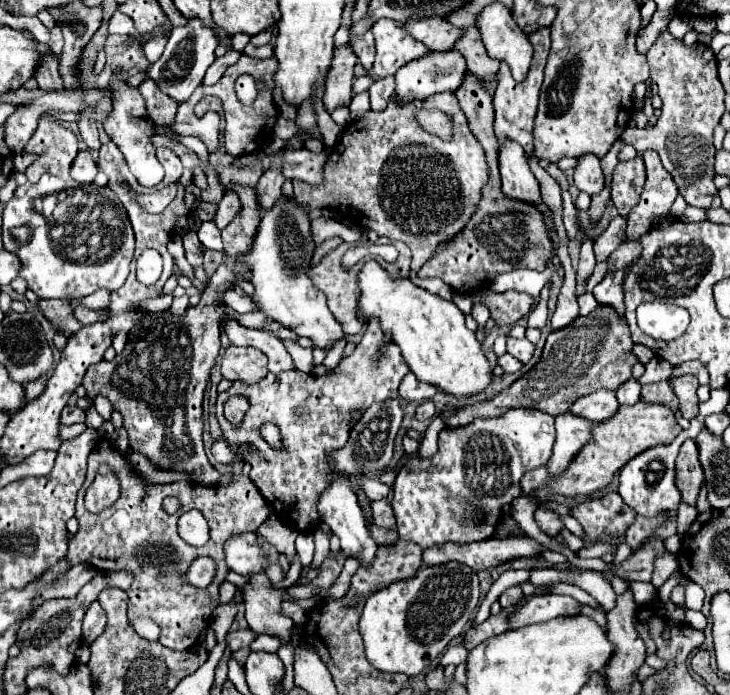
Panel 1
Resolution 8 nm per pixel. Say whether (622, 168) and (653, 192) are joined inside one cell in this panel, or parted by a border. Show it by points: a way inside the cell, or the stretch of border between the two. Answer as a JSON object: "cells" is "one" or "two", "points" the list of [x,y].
{"cells":"two","points":[[627,219],[629,212],[632,211],[632,209],[638,204],[641,192],[643,191],[646,182],[646,168],[642,158]]}

